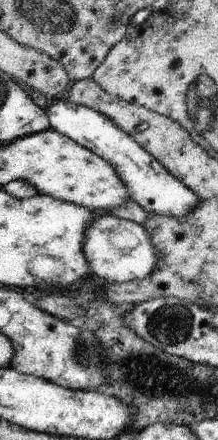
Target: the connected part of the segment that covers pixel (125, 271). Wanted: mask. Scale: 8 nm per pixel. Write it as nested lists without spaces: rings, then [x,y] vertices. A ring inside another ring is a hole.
[[[110,212],[94,214],[84,233],[83,253],[91,266],[92,274],[105,278],[110,283],[144,278],[154,270],[154,267],[160,266],[161,260],[141,224],[115,217]]]

